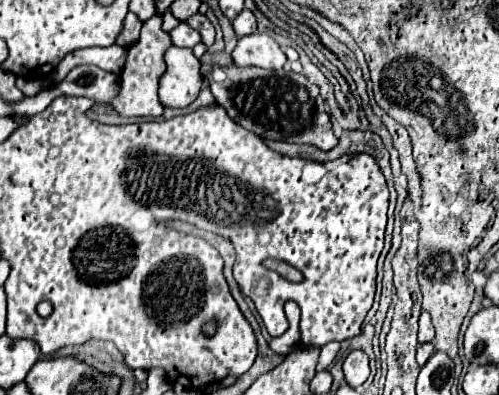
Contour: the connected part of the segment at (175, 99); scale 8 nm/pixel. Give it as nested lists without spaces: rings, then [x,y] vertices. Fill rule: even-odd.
[[[171,46],[165,52],[165,64],[167,64],[167,70],[159,80],[159,100],[163,102],[163,106],[171,106],[171,108],[189,106],[197,98],[201,82],[203,82],[203,76],[199,72],[199,66],[201,66],[199,60],[193,56],[193,50],[189,50],[189,48]]]

